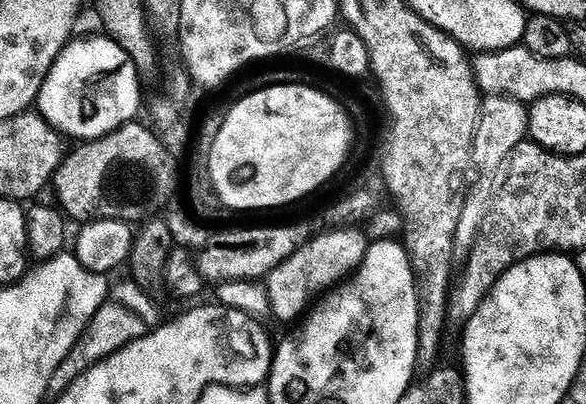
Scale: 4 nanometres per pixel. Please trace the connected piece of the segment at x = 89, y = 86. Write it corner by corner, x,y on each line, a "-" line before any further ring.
96,34
65,46
56,59
46,85
55,94
55,104
42,102
36,110
63,137
76,134
80,142
100,141
137,119
134,111
124,110
124,100
130,102
139,94
140,82
128,53
120,66
112,62
112,54
120,47
113,39

